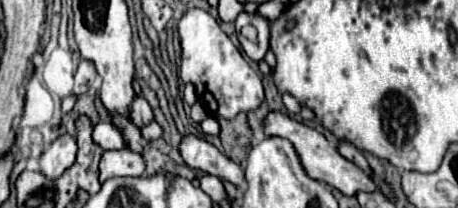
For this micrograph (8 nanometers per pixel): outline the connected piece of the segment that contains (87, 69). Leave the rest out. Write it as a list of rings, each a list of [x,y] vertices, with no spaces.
[[[81,60],[81,62],[79,62],[79,68],[77,68],[77,72],[75,72],[75,88],[73,88],[73,92],[75,92],[77,96],[85,94],[85,92],[89,90],[89,84],[91,84],[91,80],[93,80],[95,76],[97,76],[95,64],[89,62],[89,60]]]

